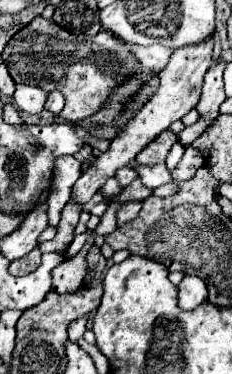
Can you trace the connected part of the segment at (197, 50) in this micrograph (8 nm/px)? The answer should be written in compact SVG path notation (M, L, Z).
M212 38L206 44L196 44L190 48L178 48L174 50L168 66L164 68L164 72L160 74L160 86L156 90L156 94L148 100L148 104L126 124L126 132L122 132L122 136L114 138L114 142L110 144L110 150L100 154L98 160L90 166L90 170L86 170L78 182L72 186L72 194L70 200L78 206L84 206L102 186L104 182L116 174L116 170L120 170L122 166L128 166L130 160L136 158L136 154L146 148L154 138L158 138L174 120L180 120L184 114L188 114L200 100L200 90L202 90L202 80L204 74L208 72L212 64Z

